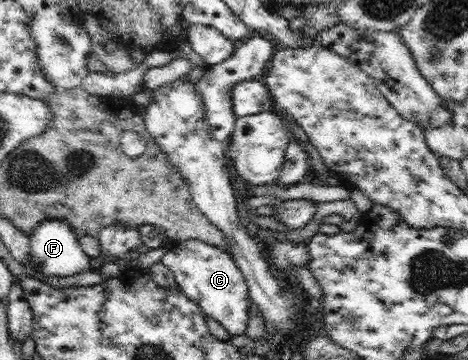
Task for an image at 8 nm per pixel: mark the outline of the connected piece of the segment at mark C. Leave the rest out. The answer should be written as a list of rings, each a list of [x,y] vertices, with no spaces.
[[[175,240],[169,243],[169,250],[160,263],[174,273],[181,291],[199,304],[204,313],[219,322],[230,335],[241,335],[249,322],[249,299],[243,273],[227,253],[213,245],[198,240]]]

